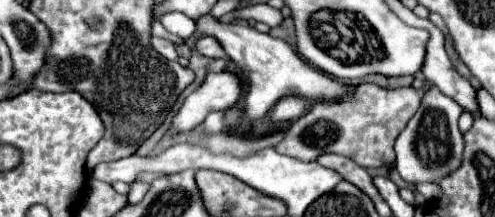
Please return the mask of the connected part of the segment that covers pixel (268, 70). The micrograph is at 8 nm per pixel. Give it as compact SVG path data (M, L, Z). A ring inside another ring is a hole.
M200 16L196 20L196 30L214 36L226 50L226 54L234 60L238 66L238 72L244 76L246 92L244 92L244 120L246 122L258 122L266 116L266 112L284 96L300 96L308 100L336 100L344 102L354 96L354 88L346 88L342 82L332 80L320 70L314 70L298 52L292 50L292 46L280 38L274 38L270 34L262 34L256 28L248 24L222 24L214 20L212 16Z

